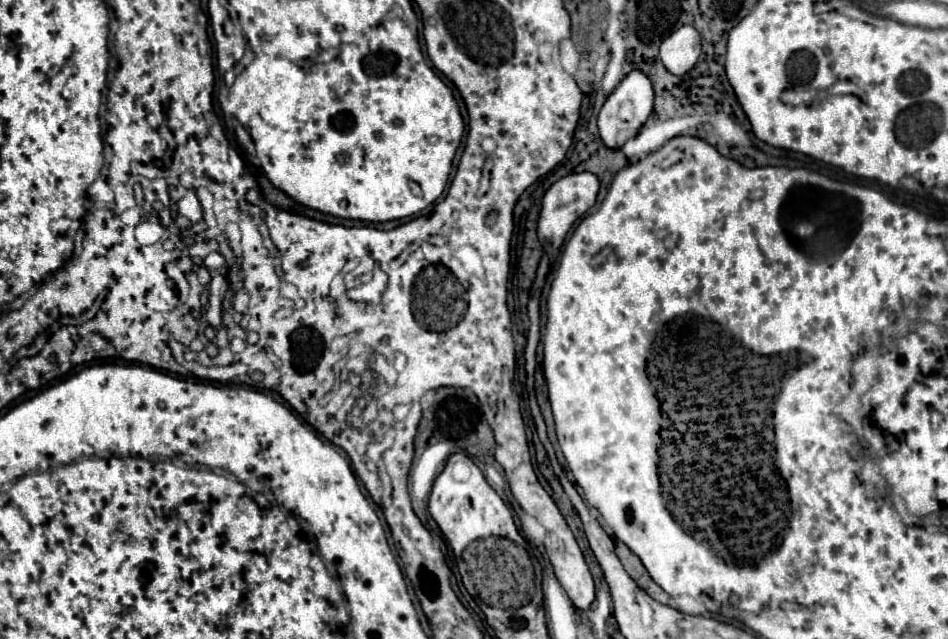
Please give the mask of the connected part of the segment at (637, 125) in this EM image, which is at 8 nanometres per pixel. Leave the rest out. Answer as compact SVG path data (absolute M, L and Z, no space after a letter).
M631 71L619 85L617 89L607 97L601 113L599 113L599 135L603 139L603 143L609 149L621 149L625 141L633 139L639 129L645 125L647 117L653 111L653 87L647 75L643 75L641 71Z

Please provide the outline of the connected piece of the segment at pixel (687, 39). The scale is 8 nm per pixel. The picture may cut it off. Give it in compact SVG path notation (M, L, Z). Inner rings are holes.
M691 25L673 31L661 43L661 61L673 75L685 75L701 55L701 37Z

